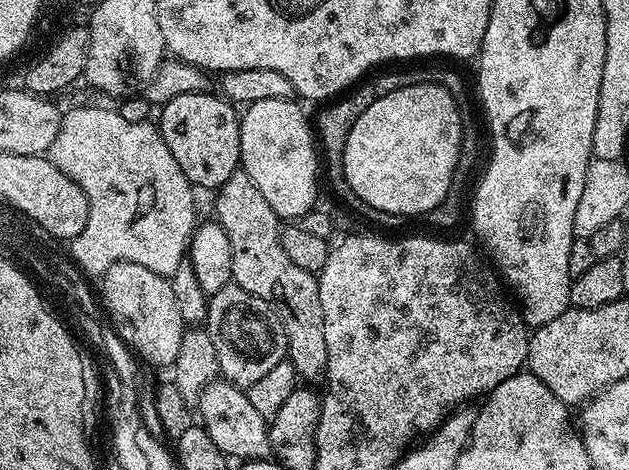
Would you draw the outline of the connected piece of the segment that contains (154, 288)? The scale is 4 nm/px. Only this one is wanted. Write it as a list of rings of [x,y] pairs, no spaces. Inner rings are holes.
[[[114,263],[105,271],[102,284],[104,284],[104,305],[120,321],[125,321],[132,328],[131,348],[141,353],[152,365],[175,366],[178,351],[182,347],[184,330],[186,328],[182,315],[178,315],[178,303],[174,303],[172,282],[167,277],[150,271],[150,267],[142,267],[142,263]]]

